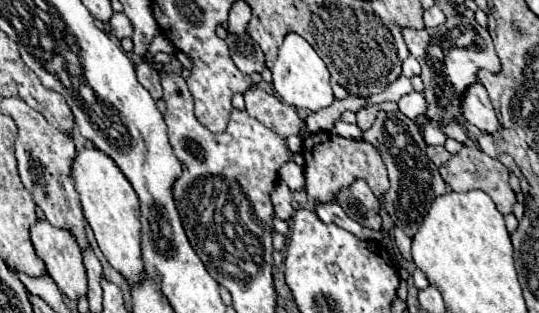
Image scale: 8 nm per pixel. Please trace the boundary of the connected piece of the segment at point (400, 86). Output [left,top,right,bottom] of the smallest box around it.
[366,75,414,107]

